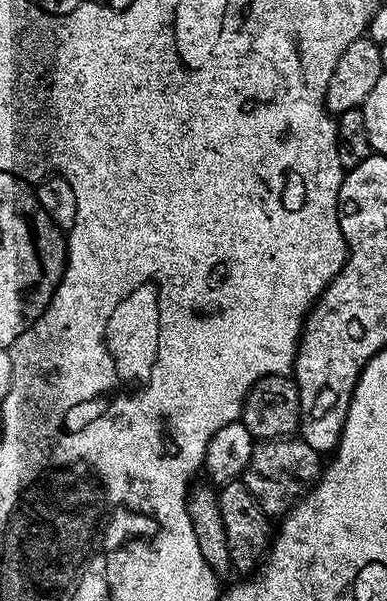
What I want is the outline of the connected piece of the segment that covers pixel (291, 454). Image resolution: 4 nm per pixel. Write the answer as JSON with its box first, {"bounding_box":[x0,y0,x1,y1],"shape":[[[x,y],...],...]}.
{"bounding_box":[240,437,323,517],"shape":[[[301,437],[267,439],[255,446],[250,466],[244,469],[240,482],[246,486],[248,493],[252,493],[252,497],[262,506],[267,516],[281,517],[286,514],[291,501],[305,495],[317,483],[323,470],[323,456]]]}

